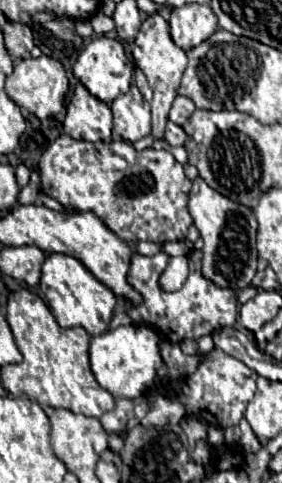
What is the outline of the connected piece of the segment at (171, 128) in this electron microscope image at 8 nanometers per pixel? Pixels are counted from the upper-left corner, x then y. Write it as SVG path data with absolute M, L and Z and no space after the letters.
M169 121L167 127L165 127L165 133L163 133L163 141L165 141L165 145L169 145L169 147L177 147L177 145L183 145L185 139L187 139L185 131L183 131L179 125L175 125L175 123Z

